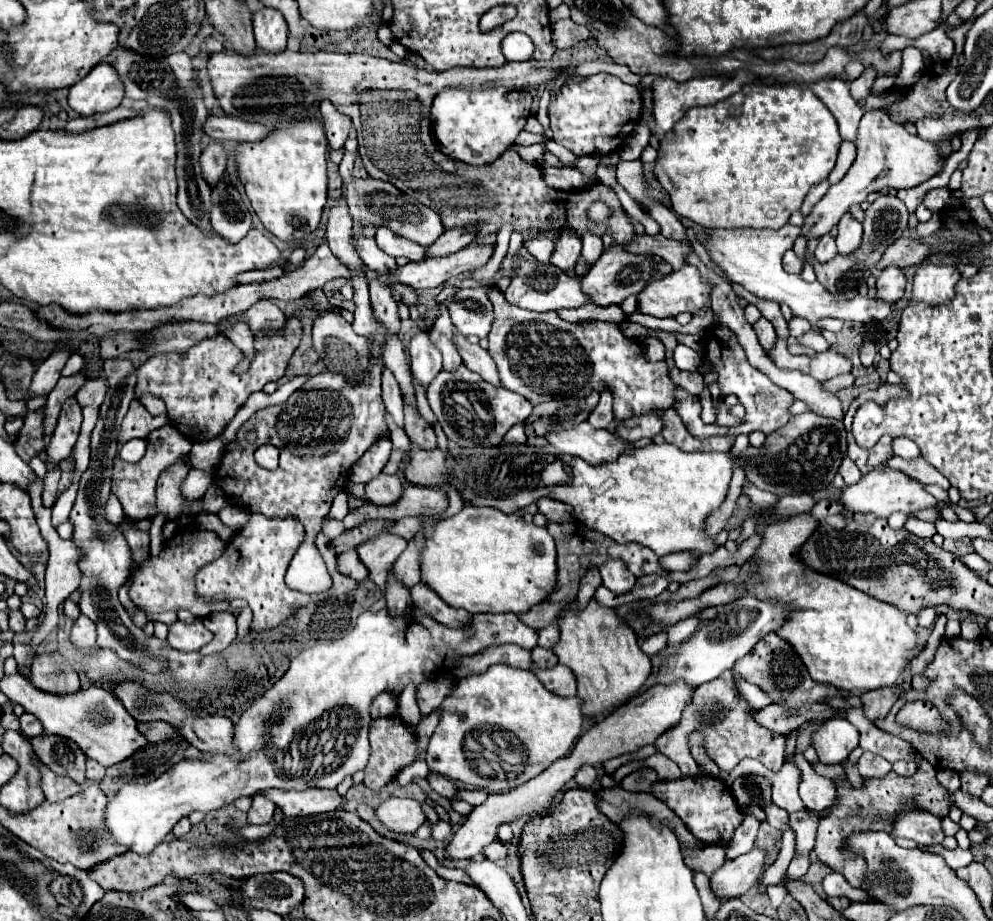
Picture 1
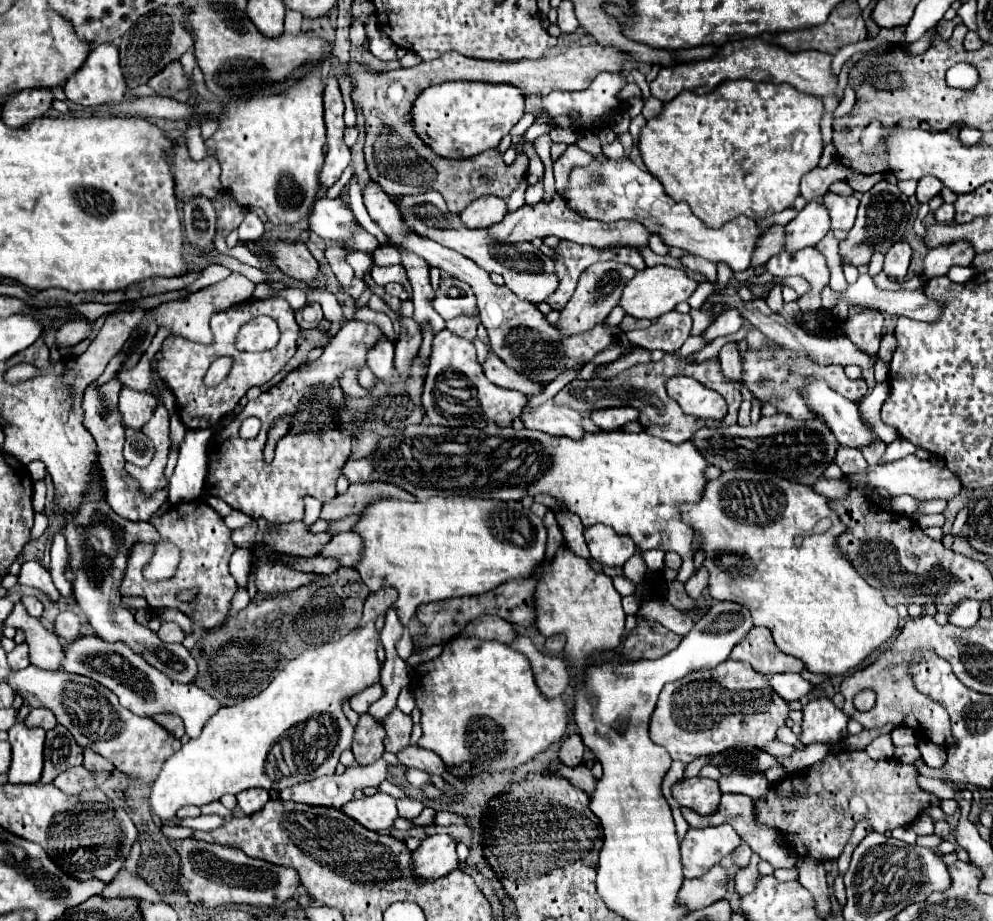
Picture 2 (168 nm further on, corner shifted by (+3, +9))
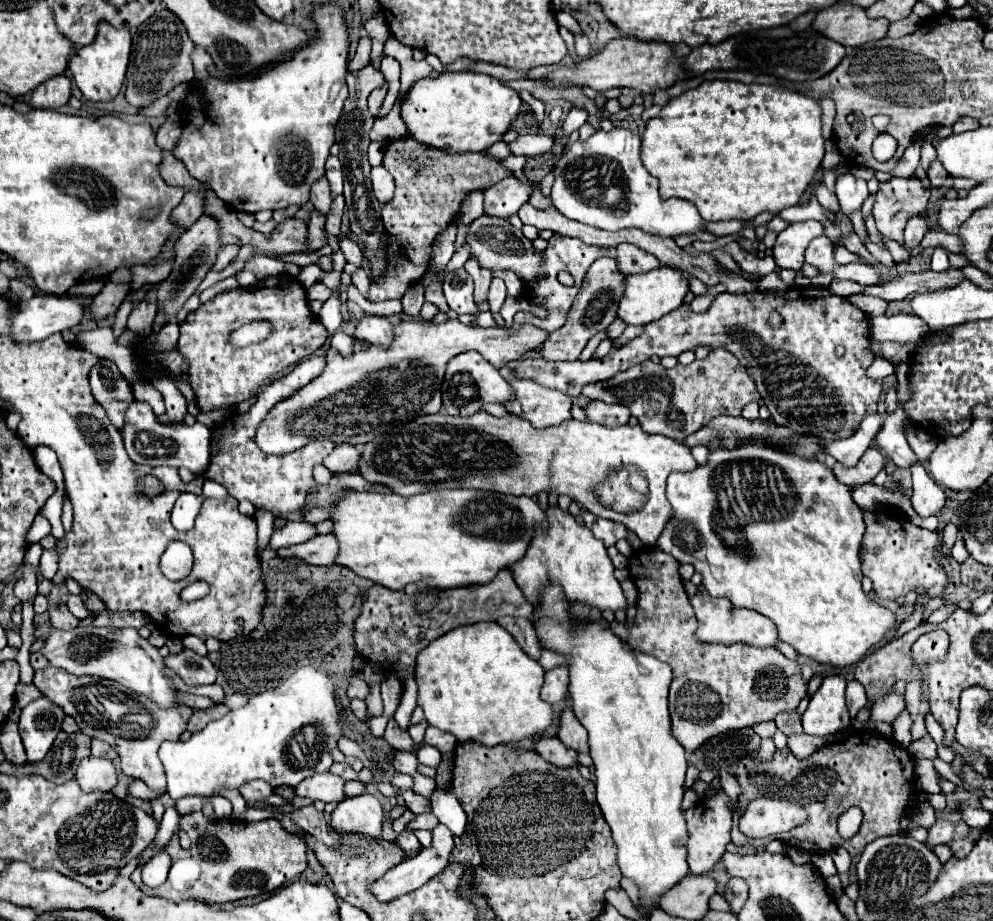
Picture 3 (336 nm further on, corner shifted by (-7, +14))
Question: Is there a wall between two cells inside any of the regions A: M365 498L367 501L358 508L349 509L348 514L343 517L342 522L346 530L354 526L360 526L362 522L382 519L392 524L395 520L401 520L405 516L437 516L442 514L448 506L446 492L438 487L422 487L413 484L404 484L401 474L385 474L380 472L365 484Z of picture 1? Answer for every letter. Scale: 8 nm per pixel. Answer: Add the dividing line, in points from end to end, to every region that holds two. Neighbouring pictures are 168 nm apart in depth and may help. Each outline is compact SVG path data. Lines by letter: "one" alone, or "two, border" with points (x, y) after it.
A: two, border (405, 484), (399, 499), (391, 504), (378, 505), (367, 501)

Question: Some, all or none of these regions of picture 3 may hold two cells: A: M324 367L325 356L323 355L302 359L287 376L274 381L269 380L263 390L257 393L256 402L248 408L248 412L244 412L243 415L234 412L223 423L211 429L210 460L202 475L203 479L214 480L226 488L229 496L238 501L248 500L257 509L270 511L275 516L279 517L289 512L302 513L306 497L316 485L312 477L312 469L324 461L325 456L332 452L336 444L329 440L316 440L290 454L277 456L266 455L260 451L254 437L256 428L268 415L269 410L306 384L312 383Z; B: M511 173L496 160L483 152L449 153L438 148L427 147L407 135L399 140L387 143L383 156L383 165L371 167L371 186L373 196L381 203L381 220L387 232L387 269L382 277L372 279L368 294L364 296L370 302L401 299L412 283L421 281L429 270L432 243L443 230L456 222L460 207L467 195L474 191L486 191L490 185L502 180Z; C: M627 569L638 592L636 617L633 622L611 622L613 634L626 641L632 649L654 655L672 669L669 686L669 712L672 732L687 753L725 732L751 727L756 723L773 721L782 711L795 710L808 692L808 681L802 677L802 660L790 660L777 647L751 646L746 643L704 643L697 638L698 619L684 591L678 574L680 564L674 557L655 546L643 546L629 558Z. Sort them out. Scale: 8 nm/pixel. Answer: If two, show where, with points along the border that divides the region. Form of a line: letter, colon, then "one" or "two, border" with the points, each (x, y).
A: one
B: two, border (383, 164), (393, 180), (394, 190), (393, 195), (381, 205)
C: one

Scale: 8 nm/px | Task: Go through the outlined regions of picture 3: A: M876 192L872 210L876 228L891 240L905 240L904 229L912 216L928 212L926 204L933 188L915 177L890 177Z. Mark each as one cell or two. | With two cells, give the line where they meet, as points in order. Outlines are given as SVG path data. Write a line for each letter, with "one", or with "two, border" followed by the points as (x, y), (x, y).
A: one

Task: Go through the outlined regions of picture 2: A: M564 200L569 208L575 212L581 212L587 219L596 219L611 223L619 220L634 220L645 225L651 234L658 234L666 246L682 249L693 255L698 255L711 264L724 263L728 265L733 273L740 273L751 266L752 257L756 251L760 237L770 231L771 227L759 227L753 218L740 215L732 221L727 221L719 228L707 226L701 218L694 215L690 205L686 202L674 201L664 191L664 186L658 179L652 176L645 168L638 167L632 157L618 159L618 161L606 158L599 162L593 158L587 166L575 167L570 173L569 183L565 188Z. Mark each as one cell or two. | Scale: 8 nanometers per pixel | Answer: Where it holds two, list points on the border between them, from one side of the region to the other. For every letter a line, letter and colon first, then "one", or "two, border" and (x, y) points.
A: one

